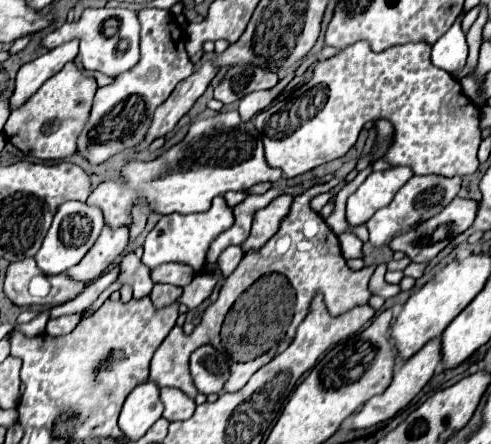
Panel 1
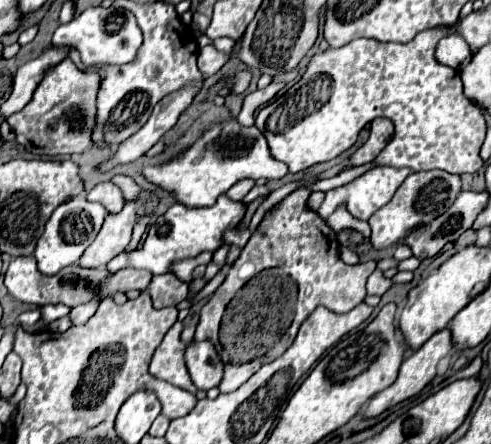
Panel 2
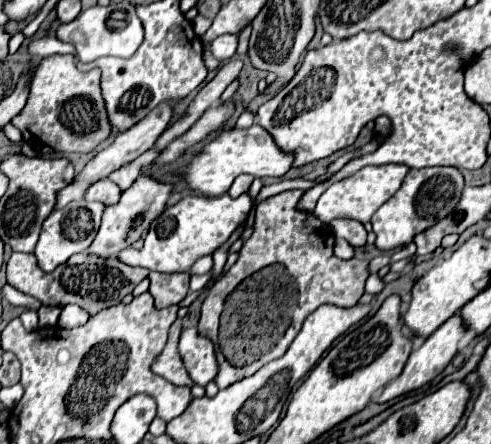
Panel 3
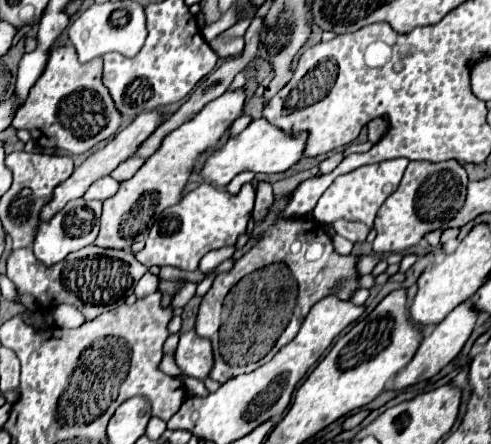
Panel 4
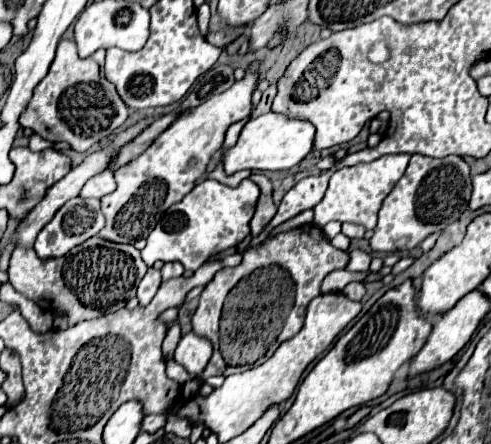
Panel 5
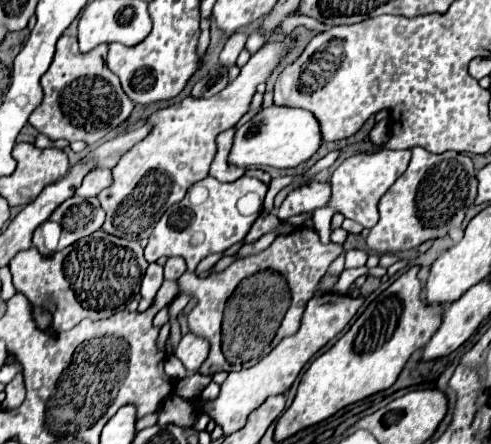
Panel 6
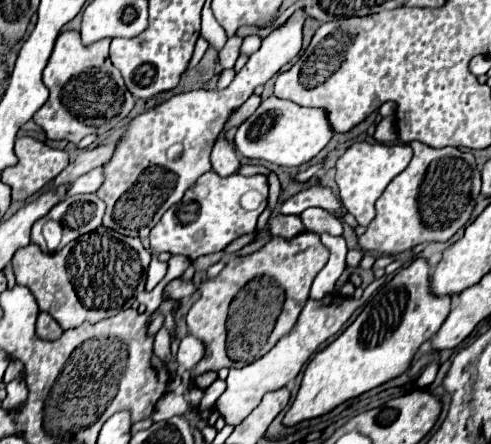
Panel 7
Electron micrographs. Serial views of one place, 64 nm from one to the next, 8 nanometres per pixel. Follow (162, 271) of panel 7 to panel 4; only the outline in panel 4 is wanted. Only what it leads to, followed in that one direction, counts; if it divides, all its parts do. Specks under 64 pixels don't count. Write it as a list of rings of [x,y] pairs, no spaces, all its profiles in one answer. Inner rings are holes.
[[[148,272],[148,274],[144,274],[144,278],[136,284],[136,296],[138,296],[138,298],[144,298],[144,296],[156,292],[156,288],[158,288],[158,276],[152,274],[152,272]]]

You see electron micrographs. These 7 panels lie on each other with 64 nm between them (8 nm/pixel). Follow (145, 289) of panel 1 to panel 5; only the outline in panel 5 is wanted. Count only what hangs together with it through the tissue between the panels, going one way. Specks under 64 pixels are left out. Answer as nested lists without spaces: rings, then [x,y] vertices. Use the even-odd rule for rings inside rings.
[[[92,236],[84,244],[72,248],[66,256],[48,260],[40,260],[34,248],[14,248],[8,278],[20,294],[36,302],[40,308],[60,312],[56,328],[64,330],[82,320],[100,318],[126,306],[146,270],[148,266],[134,244],[118,244],[102,236]]]

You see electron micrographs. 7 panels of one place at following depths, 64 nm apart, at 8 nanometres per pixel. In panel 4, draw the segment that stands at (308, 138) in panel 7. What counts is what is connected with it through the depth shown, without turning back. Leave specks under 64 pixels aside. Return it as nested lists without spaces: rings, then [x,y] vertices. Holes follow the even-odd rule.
[[[258,118],[252,120],[248,124],[248,128],[244,132],[240,132],[236,138],[228,138],[226,144],[222,148],[218,148],[204,164],[202,174],[206,182],[216,184],[218,188],[224,188],[238,172],[244,170],[252,170],[252,172],[266,172],[266,174],[274,174],[274,172],[284,172],[290,166],[294,166],[302,154],[304,154],[304,146],[308,140],[308,132],[286,132],[276,124],[270,124],[266,118]]]

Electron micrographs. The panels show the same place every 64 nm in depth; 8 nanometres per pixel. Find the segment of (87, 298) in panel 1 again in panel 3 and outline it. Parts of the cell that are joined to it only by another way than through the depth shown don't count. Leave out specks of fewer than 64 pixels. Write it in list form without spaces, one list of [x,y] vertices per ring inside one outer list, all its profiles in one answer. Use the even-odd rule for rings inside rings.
[[[244,192],[238,198],[222,196],[204,196],[204,194],[188,194],[174,206],[166,208],[150,226],[144,246],[138,252],[126,248],[118,254],[118,258],[132,266],[144,266],[148,270],[158,272],[190,272],[194,262],[206,254],[216,252],[224,246],[230,236],[246,222],[252,210],[252,198]],[[44,306],[38,309],[38,328],[54,327],[63,306]]]

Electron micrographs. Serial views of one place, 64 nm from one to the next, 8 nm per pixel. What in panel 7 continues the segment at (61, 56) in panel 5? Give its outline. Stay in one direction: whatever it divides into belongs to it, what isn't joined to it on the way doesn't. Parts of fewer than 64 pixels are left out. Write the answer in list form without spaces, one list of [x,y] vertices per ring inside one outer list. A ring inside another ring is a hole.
[[[64,30],[56,38],[52,56],[44,68],[44,84],[48,84],[50,98],[34,114],[36,124],[44,128],[50,140],[68,140],[78,144],[88,134],[108,132],[134,108],[136,98],[128,92],[120,70],[114,68],[108,48],[110,38],[84,46],[78,30]]]

